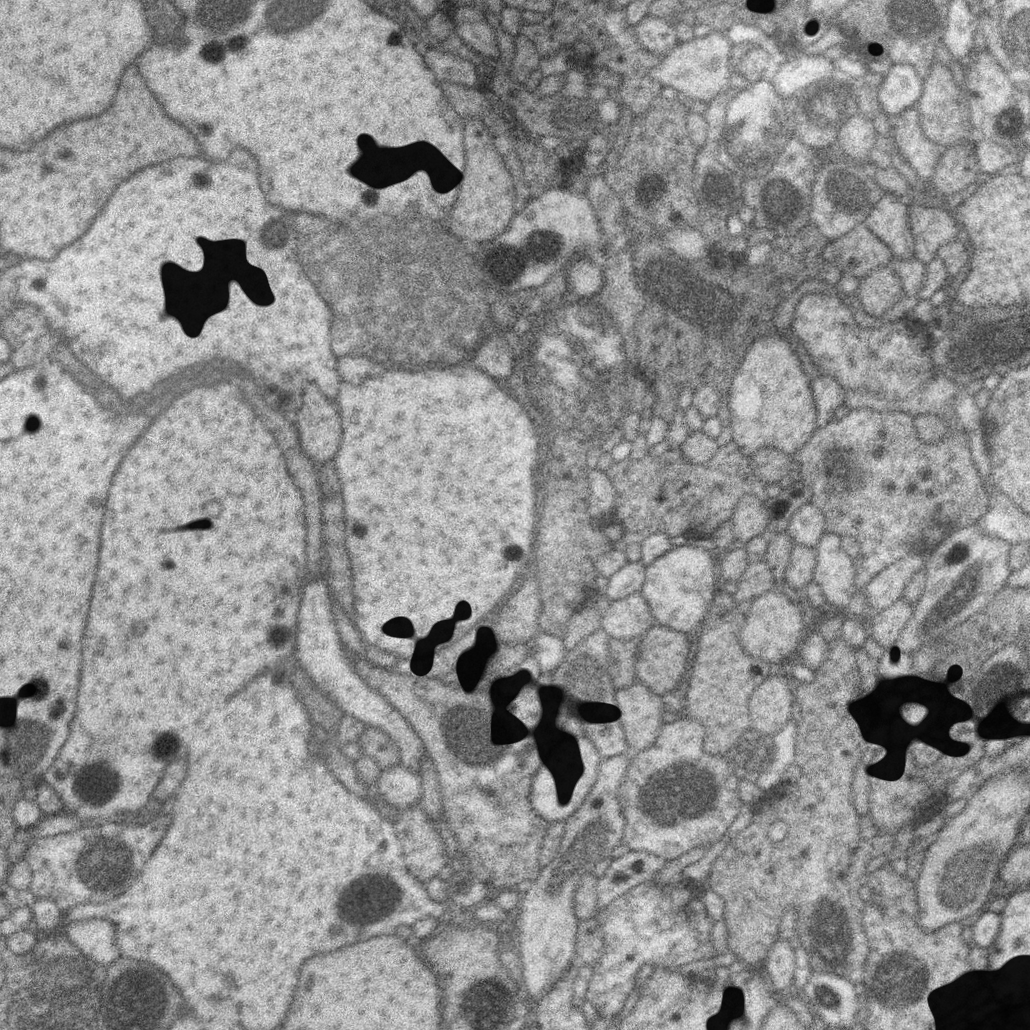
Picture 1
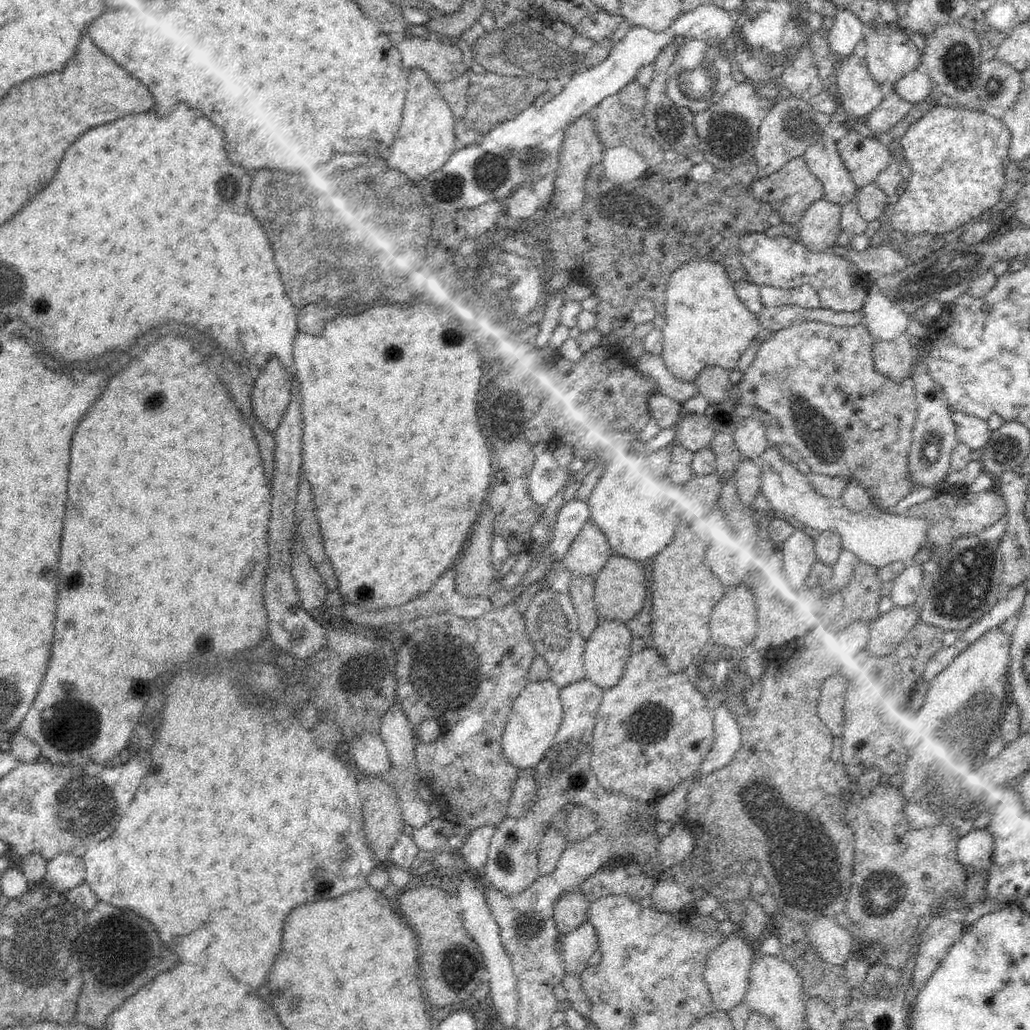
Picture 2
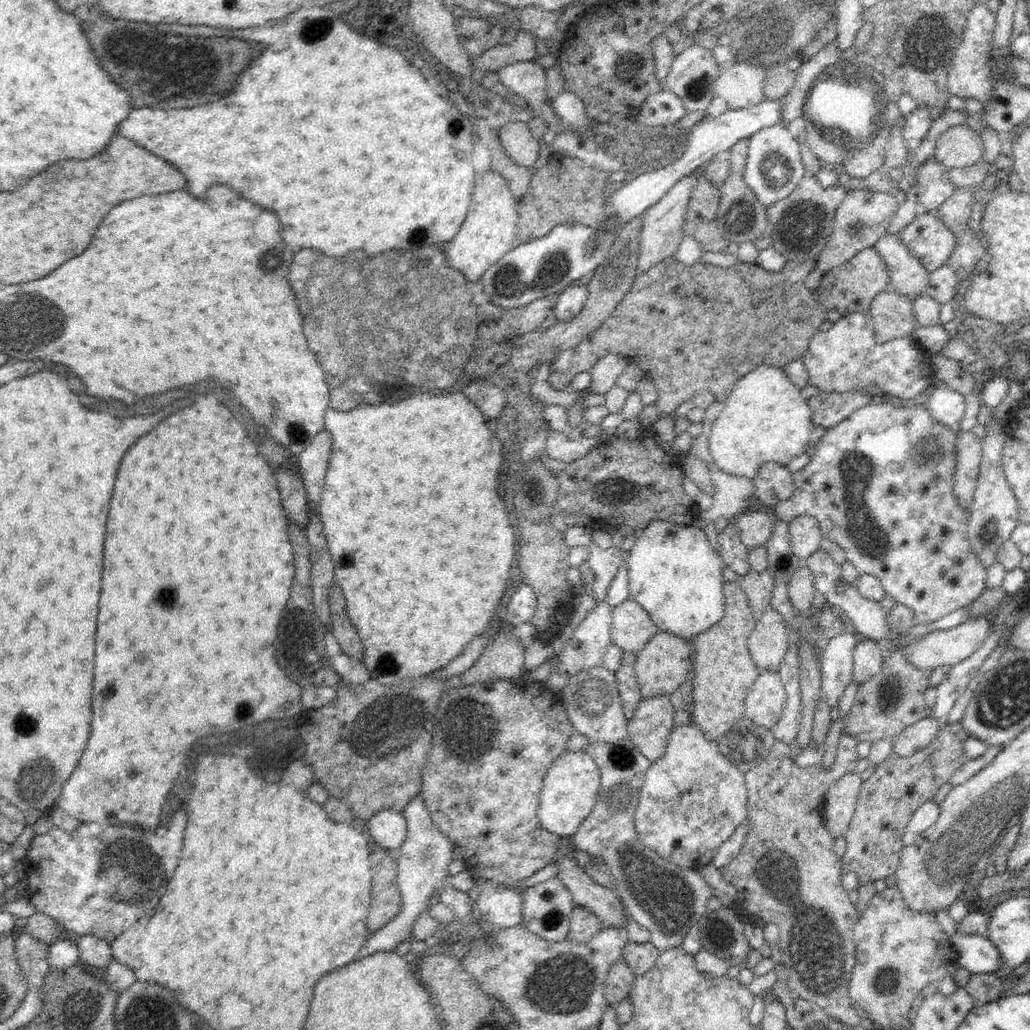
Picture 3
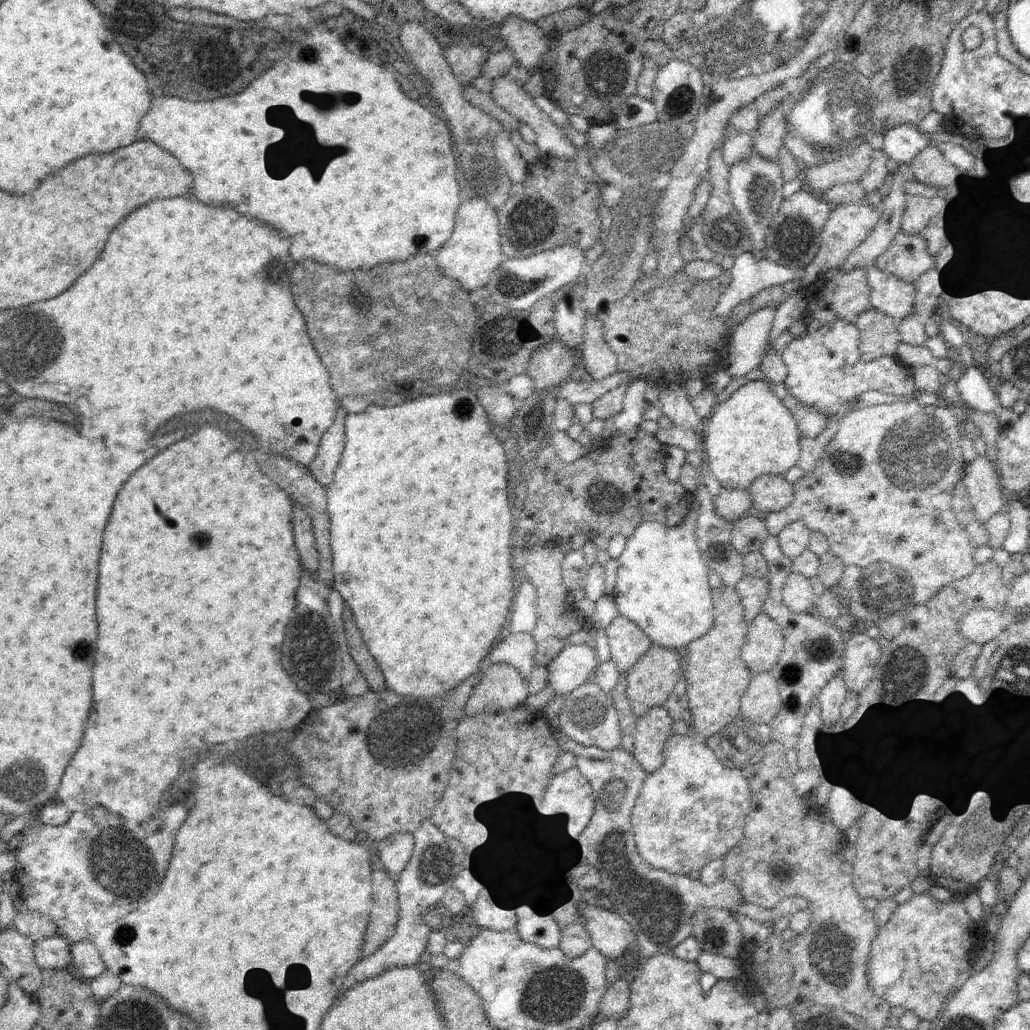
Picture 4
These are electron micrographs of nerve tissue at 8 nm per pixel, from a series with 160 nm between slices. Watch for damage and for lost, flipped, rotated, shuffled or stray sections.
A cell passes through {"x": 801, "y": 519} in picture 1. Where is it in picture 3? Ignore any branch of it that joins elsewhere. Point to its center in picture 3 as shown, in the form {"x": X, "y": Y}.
{"x": 806, "y": 536}

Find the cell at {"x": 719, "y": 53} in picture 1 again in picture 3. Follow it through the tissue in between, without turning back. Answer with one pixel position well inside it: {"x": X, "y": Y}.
{"x": 743, "y": 88}

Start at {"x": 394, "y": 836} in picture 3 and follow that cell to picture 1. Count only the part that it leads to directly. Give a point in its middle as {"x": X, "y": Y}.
{"x": 400, "y": 788}

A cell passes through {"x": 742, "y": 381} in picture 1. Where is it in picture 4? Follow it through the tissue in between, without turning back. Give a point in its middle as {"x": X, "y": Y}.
{"x": 751, "y": 435}

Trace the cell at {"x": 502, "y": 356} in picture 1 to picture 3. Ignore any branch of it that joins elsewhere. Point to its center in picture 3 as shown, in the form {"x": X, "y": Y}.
{"x": 489, "y": 399}

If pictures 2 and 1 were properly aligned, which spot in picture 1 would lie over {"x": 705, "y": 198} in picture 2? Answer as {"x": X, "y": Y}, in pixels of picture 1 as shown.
{"x": 766, "y": 282}

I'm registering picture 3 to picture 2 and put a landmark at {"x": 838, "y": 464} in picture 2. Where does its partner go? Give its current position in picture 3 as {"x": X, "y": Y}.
{"x": 897, "y": 562}

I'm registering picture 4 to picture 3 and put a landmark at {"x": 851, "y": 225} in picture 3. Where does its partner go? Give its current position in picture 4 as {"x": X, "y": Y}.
{"x": 836, "y": 233}

